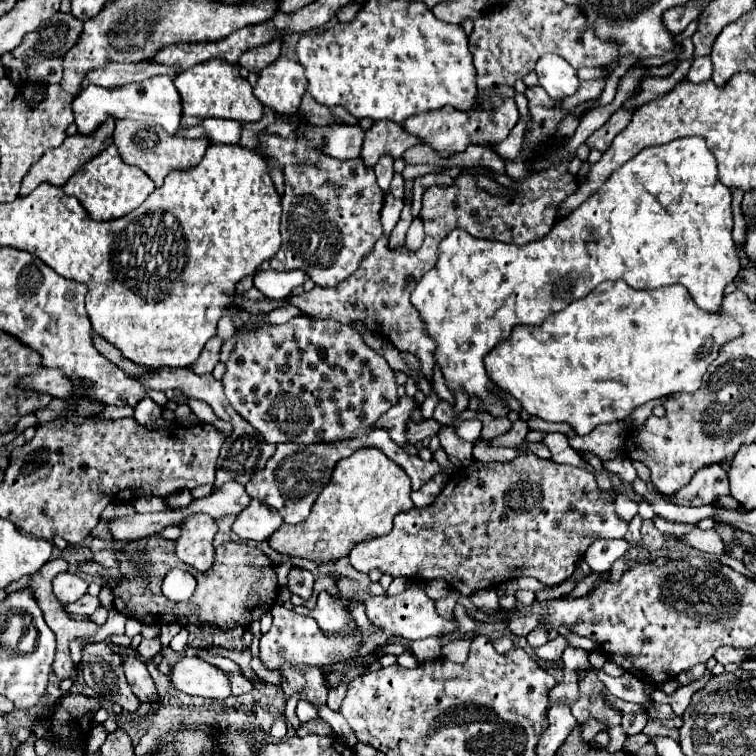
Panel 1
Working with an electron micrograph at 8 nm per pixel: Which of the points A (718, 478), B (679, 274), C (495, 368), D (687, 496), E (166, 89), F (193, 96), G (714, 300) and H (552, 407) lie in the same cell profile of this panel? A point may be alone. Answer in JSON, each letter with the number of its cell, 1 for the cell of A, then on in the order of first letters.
{"A":1,"B":2,"C":3,"D":1,"E":4,"F":5,"G":2,"H":3}

